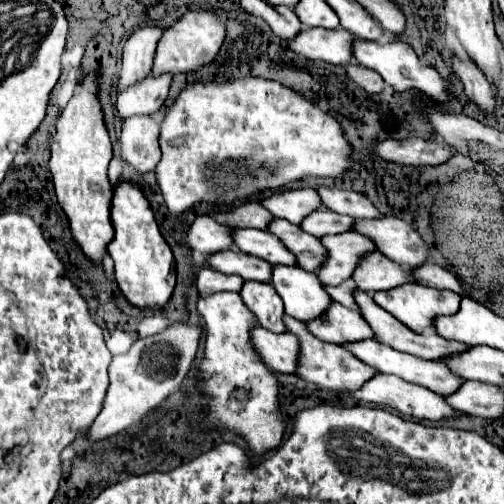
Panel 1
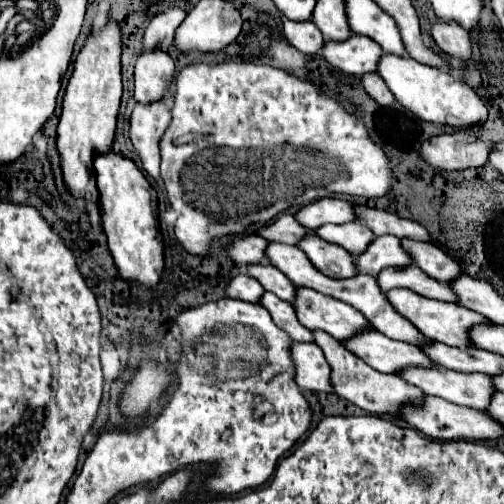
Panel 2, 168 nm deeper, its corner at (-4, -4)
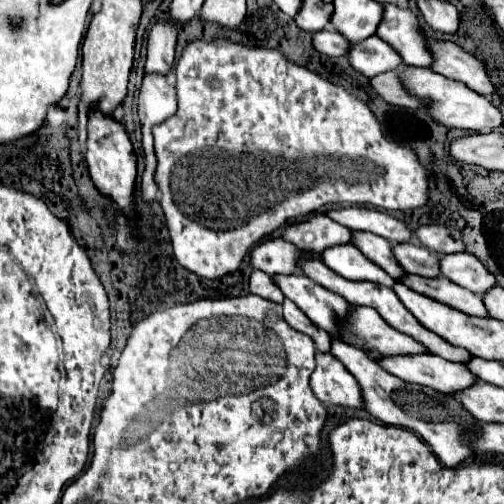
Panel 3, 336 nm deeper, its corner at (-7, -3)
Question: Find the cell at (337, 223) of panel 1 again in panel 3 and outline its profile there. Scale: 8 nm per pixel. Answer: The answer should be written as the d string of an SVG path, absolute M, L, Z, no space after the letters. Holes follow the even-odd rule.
M351 232L351 244L357 246L371 262L381 266L385 272L391 274L391 278L399 280L403 276L401 266L395 262L391 252L391 242L383 240L381 236L375 236L373 232Z

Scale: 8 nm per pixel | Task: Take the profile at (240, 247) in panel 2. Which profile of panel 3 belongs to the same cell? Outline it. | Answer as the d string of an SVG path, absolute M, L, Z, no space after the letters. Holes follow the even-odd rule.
M269 238L251 250L251 264L265 274L295 274L301 250L283 238Z

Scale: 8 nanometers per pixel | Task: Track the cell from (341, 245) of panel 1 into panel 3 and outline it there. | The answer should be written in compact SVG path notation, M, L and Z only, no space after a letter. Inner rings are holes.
M395 244L393 256L407 274L419 274L425 278L439 276L439 256L419 244Z

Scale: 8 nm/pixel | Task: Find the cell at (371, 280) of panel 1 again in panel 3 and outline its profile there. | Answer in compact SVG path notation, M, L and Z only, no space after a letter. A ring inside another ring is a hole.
M403 274L401 280L405 286L409 286L411 290L429 296L437 302L443 302L451 308L457 308L465 314L471 316L487 316L485 306L481 296L469 292L467 288L461 288L457 284L453 284L451 280L447 280L445 276L437 276L437 278L423 278L423 276L411 276L411 274Z

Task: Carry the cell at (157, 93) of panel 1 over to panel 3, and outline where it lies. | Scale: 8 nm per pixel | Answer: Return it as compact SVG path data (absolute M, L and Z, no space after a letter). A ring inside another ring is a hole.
M171 22L155 24L147 42L145 74L167 74L175 62L177 28Z

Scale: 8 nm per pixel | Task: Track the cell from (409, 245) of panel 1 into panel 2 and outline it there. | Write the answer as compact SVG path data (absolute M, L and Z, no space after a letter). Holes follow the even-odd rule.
M402 241L404 249L408 249L408 253L412 253L412 261L426 271L428 275L432 275L432 279L442 281L442 283L450 283L456 277L462 275L462 267L458 261L454 261L450 255L446 255L440 247L436 247L434 243L420 243L420 241Z

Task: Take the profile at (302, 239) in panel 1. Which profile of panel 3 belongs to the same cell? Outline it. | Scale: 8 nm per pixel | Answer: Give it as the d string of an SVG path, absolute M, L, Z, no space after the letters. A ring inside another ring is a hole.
M353 244L327 248L327 252L321 252L321 260L327 268L331 268L347 280L369 280L383 286L395 284L395 280L387 272L383 272L383 268L371 264L371 260L367 260Z

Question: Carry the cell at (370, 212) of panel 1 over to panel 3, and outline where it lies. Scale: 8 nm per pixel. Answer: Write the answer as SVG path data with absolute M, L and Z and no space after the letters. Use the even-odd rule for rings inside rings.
M419 226L413 230L417 234L417 240L421 246L439 252L439 254L451 254L451 252L463 252L465 246L461 242L461 234L455 228L445 226Z

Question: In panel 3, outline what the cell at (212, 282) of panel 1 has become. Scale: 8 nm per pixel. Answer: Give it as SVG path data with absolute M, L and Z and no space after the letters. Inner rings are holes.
M253 270L253 274L251 274L251 278L249 278L249 292L251 294L257 294L257 296L261 296L261 298L265 298L265 300L271 300L271 302L283 302L283 294L281 294L281 290L275 286L275 282L273 282L273 278L269 276L269 274L265 274L265 272L261 272L261 270Z

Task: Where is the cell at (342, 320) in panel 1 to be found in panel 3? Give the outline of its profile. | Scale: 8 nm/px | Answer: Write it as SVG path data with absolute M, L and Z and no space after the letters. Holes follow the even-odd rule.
M435 354L419 356L381 356L379 366L405 382L423 384L443 394L451 394L471 386L477 378L467 370L465 364L447 362Z

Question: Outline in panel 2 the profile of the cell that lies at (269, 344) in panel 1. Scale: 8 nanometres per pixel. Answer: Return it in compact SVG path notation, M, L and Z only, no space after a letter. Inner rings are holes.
M294 343L292 357L296 361L296 383L306 391L334 393L330 383L330 365L316 343Z

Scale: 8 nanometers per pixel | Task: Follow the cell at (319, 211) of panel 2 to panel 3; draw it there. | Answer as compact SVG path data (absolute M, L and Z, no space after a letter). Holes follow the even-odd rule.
M337 206L337 208L327 210L327 216L351 230L367 230L367 232L387 238L393 244L409 242L413 238L411 228L405 222L389 216L387 212L375 210L375 208Z

